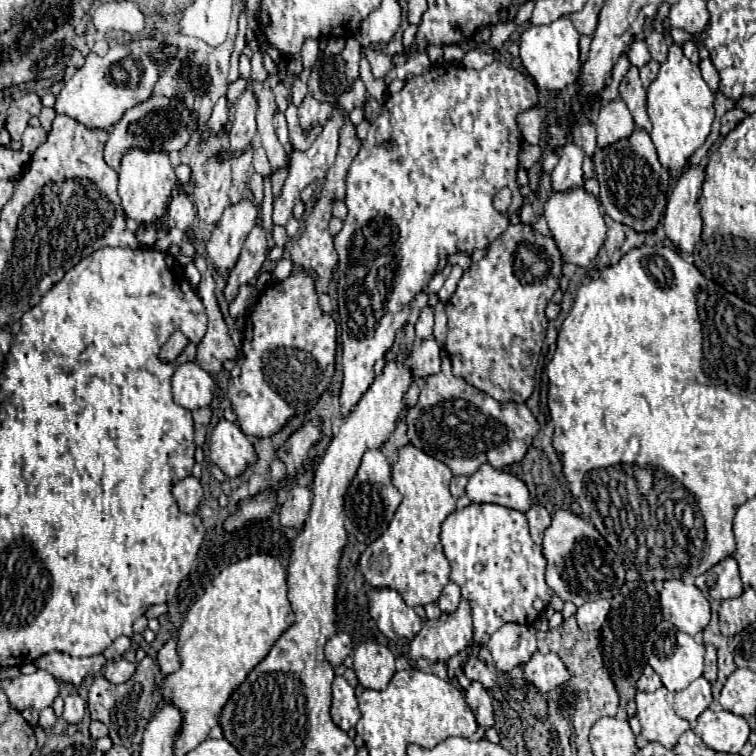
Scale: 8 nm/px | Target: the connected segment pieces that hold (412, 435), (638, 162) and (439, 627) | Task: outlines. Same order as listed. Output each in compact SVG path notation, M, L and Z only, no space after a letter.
M443 356L441 372L425 378L425 388L421 390L417 404L407 410L407 426L409 426L407 434L411 444L425 450L429 456L441 460L443 464L447 464L455 476L459 474L471 476L485 462L489 462L495 468L505 468L515 462L521 462L533 438L539 432L539 422L535 420L535 416L529 412L525 404L497 402L489 394L465 384L463 378L457 378L451 374L451 362L447 356Z
M637 128L629 138L607 148L597 148L593 154L593 164L601 188L599 202L615 222L629 226L637 234L655 232L661 228L667 208L669 172L659 164L655 146L645 130Z
M461 598L459 608L453 614L441 614L435 620L427 620L421 632L409 646L409 658L447 662L461 650L473 644L473 620L471 606Z

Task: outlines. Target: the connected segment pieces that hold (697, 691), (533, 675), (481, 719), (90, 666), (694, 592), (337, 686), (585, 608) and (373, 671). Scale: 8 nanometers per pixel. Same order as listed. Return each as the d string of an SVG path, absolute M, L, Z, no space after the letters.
M701 676L693 684L689 684L685 690L675 694L673 708L681 718L693 724L699 718L699 714L711 706L711 702L713 702L711 684Z
M537 650L525 664L525 680L537 686L541 692L549 692L571 680L571 672L555 652L541 654Z
M471 682L471 686L465 690L467 696L467 704L471 706L471 710L475 712L479 730L471 736L471 740L481 740L485 728L493 726L493 706L491 706L491 696L489 692L483 688L481 682Z
M51 652L37 658L33 664L37 668L49 670L61 682L79 686L87 674L97 674L103 668L105 658L101 654L89 656L89 658L73 658L63 652Z
M675 578L663 582L659 602L663 618L691 636L701 632L711 618L709 602L701 590L697 586L687 586Z
M335 676L335 680L333 680L331 718L341 730L353 728L357 724L357 720L361 718L357 698L355 698L355 690L343 676Z
M595 600L595 602L587 602L577 610L577 624L583 632L595 632L601 630L601 626L607 620L611 602L609 600Z
M361 642L353 654L353 670L363 688L385 690L395 674L395 656L387 646Z

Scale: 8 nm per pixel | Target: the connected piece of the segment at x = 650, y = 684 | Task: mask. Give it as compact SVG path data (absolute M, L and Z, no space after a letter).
M645 666L641 676L639 676L639 682L637 682L639 690L645 690L645 692L653 692L661 686L661 680L657 676L657 672L651 668L651 666Z

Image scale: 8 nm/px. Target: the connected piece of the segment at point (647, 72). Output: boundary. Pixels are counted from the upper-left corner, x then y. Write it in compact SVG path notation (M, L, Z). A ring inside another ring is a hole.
M651 60L651 62L647 62L639 72L641 72L641 82L643 82L643 86L645 86L645 88L649 88L649 84L657 78L659 64L657 64L655 60Z

